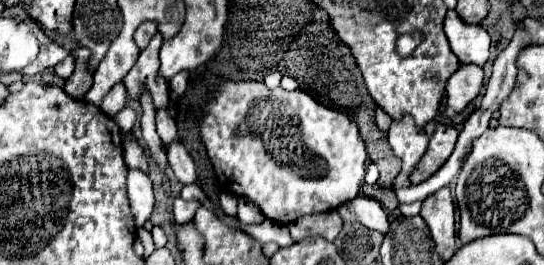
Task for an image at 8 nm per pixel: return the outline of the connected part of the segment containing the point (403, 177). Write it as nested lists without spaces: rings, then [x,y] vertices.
[[[405,116],[403,120],[391,124],[387,140],[389,140],[389,146],[393,148],[395,156],[399,156],[403,160],[403,168],[395,178],[395,188],[411,186],[409,176],[415,170],[415,166],[419,164],[419,160],[423,158],[423,154],[427,152],[429,138],[425,136],[425,132],[419,132],[415,128],[415,124],[411,122],[409,116]]]

